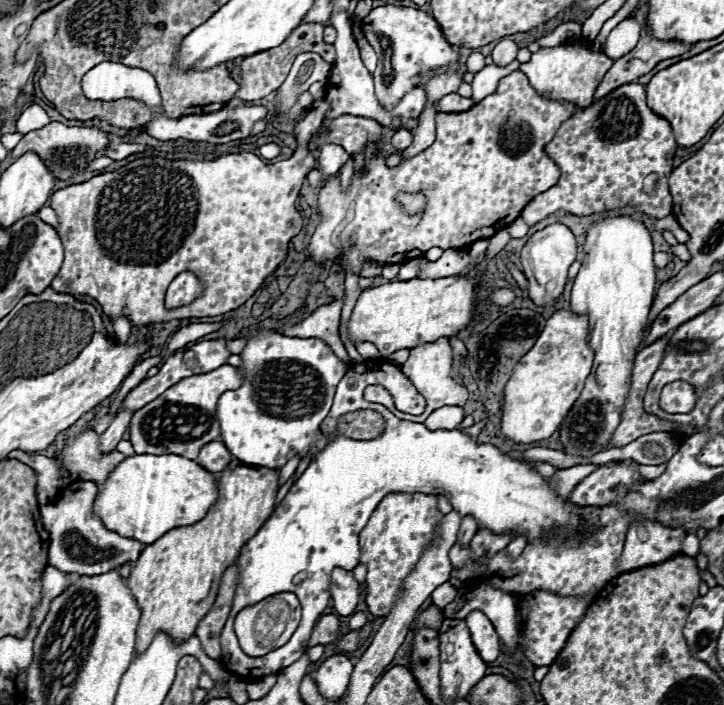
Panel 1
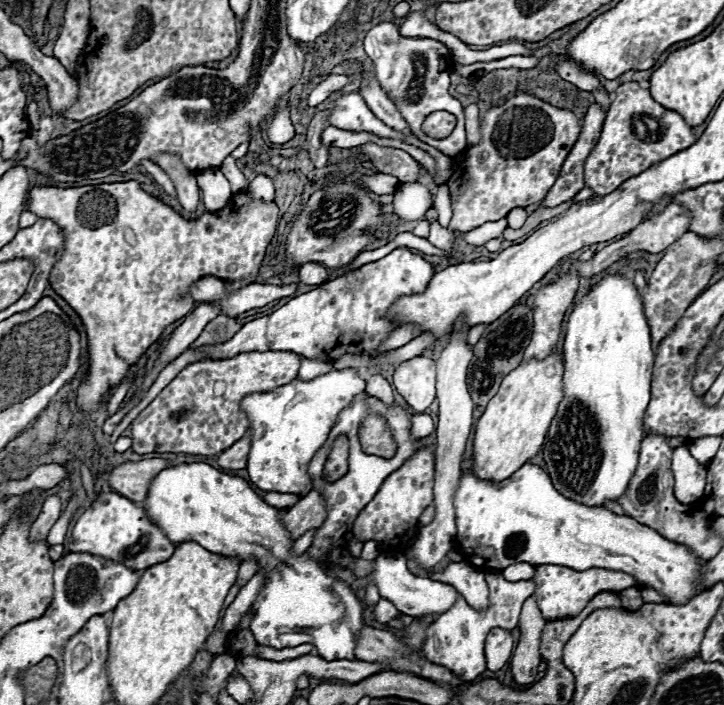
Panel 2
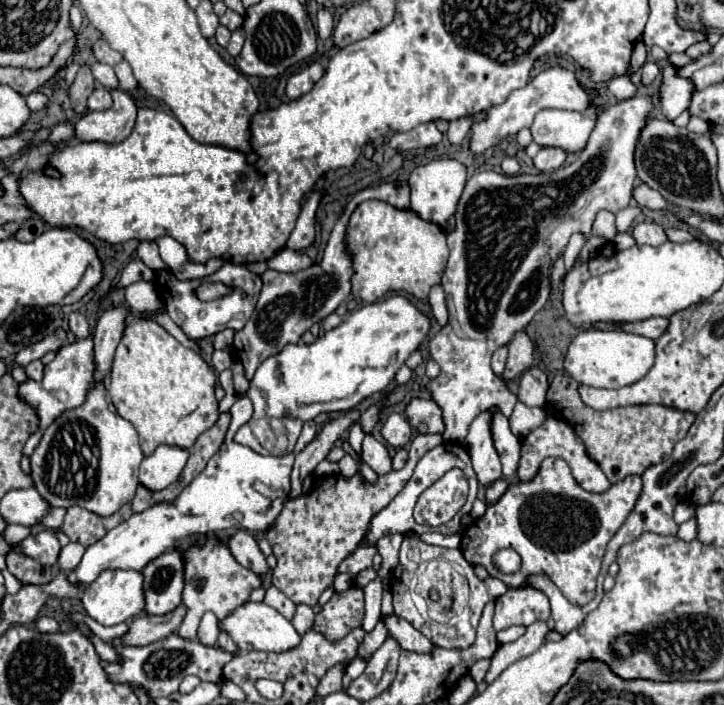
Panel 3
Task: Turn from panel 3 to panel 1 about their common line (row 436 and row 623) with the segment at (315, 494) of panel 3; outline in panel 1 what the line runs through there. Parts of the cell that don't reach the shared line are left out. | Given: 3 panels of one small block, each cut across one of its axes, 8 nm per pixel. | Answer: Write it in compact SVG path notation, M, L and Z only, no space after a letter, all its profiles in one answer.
M430 604L426 610L420 610L416 618L416 628L440 628L444 620L444 614L438 606Z

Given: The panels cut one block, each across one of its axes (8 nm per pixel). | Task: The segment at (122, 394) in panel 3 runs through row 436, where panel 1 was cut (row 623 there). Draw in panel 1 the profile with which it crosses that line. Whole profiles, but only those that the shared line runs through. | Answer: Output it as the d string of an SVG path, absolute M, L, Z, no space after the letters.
M232 460L226 466L226 470L222 470L216 478L216 482L218 482L218 500L208 510L208 514L192 526L172 528L160 540L156 540L154 544L148 544L142 550L136 564L132 564L132 572L128 576L130 590L132 590L134 598L138 600L138 606L142 608L142 618L140 618L140 626L138 626L138 632L136 632L136 650L138 652L144 652L158 632L166 632L178 642L182 642L182 640L186 640L188 636L194 634L198 622L212 608L222 572L228 566L234 564L234 560L238 558L240 548L270 518L270 514L274 510L274 500L276 500L276 494L278 494L278 478L280 478L280 472L274 470L274 468L248 466L248 464L240 464L240 462Z

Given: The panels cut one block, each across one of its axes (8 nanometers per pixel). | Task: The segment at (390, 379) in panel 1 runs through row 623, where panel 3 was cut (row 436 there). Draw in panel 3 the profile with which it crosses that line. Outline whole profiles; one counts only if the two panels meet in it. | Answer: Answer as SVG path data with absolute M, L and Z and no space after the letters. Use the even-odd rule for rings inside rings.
M240 396L236 404L230 408L232 422L226 434L224 444L220 450L208 460L206 468L182 490L182 494L172 502L160 502L150 506L140 514L132 514L126 522L112 528L100 542L86 548L82 562L74 572L70 572L70 582L90 584L98 578L100 572L108 568L122 568L122 570L144 570L148 562L164 554L166 550L174 548L180 540L190 536L202 534L218 534L218 532L232 532L238 528L248 530L266 530L272 524L272 516L266 516L270 508L270 500L258 494L252 484L256 480L264 482L270 488L282 488L284 492L290 490L290 472L294 464L294 456L274 458L274 456L260 456L248 446L236 444L232 438L236 430L246 424L252 416L252 402L248 396ZM306 422L306 426L302 428L302 434L300 434L300 446L296 446L296 450L294 450L294 454L298 454L298 452L302 452L314 438L316 438L316 434L318 434L318 430L316 430L316 424L314 422Z

